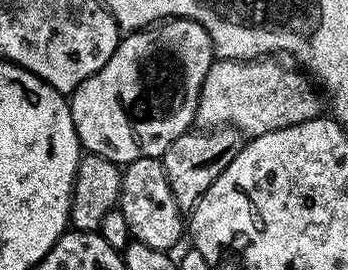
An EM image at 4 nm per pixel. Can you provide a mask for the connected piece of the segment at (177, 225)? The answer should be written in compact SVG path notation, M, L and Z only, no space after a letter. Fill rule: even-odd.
M156 157L135 159L124 166L121 174L121 199L119 207L127 218L127 227L132 240L147 243L147 247L172 250L172 245L183 233L183 213L171 195L171 183L167 183L167 171Z

